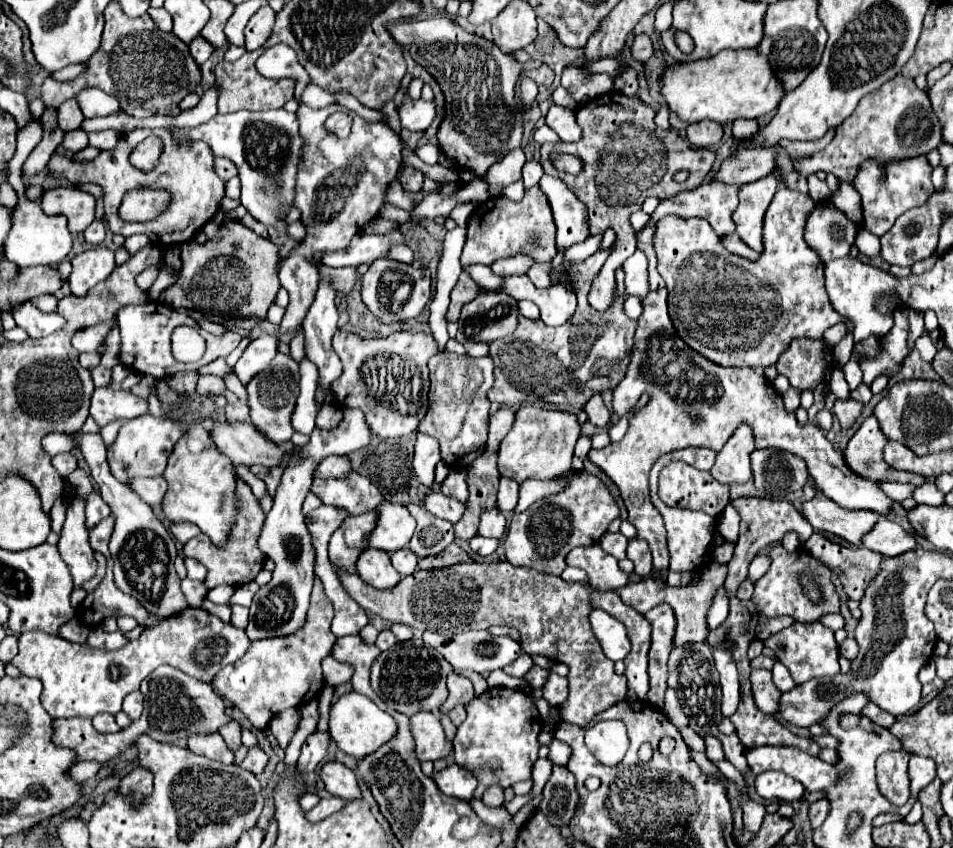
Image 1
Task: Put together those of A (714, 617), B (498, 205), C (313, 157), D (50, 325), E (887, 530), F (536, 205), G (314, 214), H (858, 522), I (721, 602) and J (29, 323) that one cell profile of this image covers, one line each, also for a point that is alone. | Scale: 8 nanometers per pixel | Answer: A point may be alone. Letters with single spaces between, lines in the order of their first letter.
A I
B F
C G
D J
E
H

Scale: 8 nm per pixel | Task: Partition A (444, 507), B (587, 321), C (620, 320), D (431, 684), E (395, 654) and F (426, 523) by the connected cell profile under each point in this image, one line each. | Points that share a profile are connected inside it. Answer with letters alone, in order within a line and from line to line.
A
B C
D E
F

